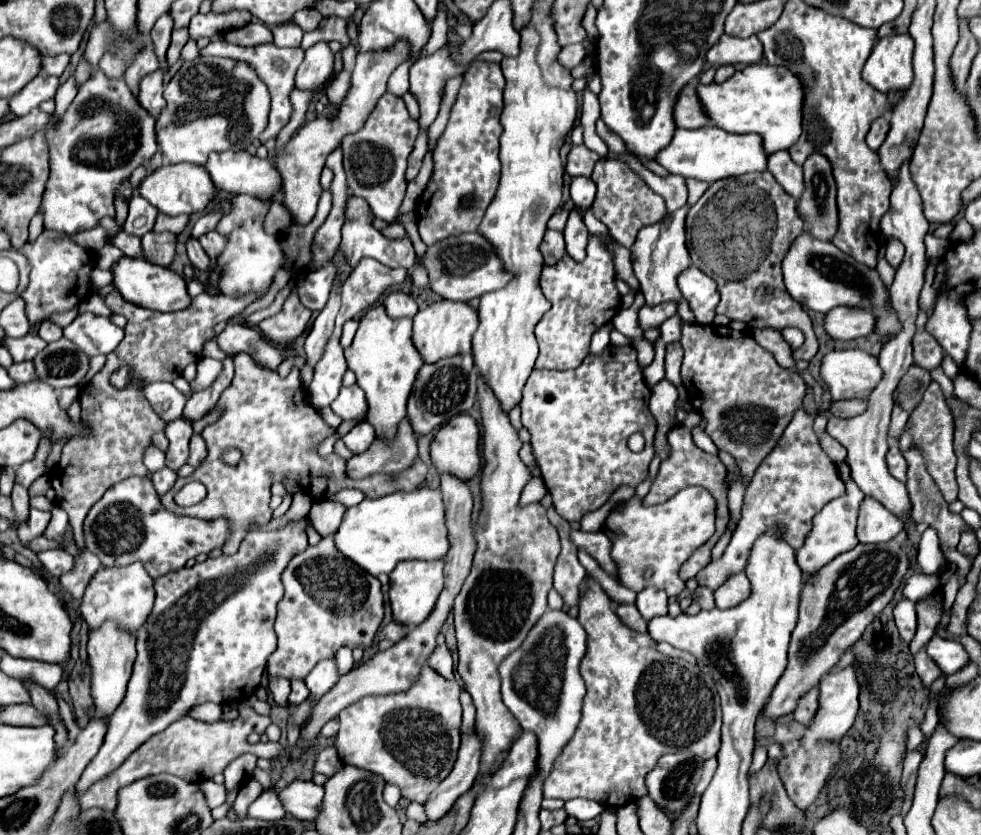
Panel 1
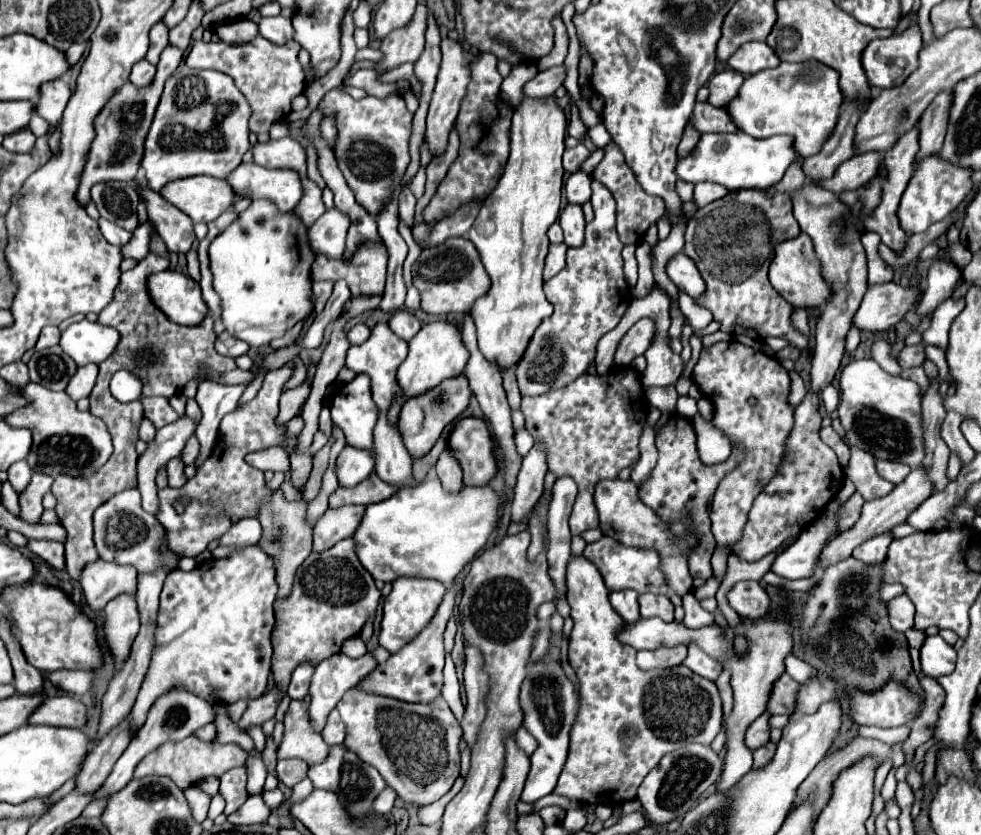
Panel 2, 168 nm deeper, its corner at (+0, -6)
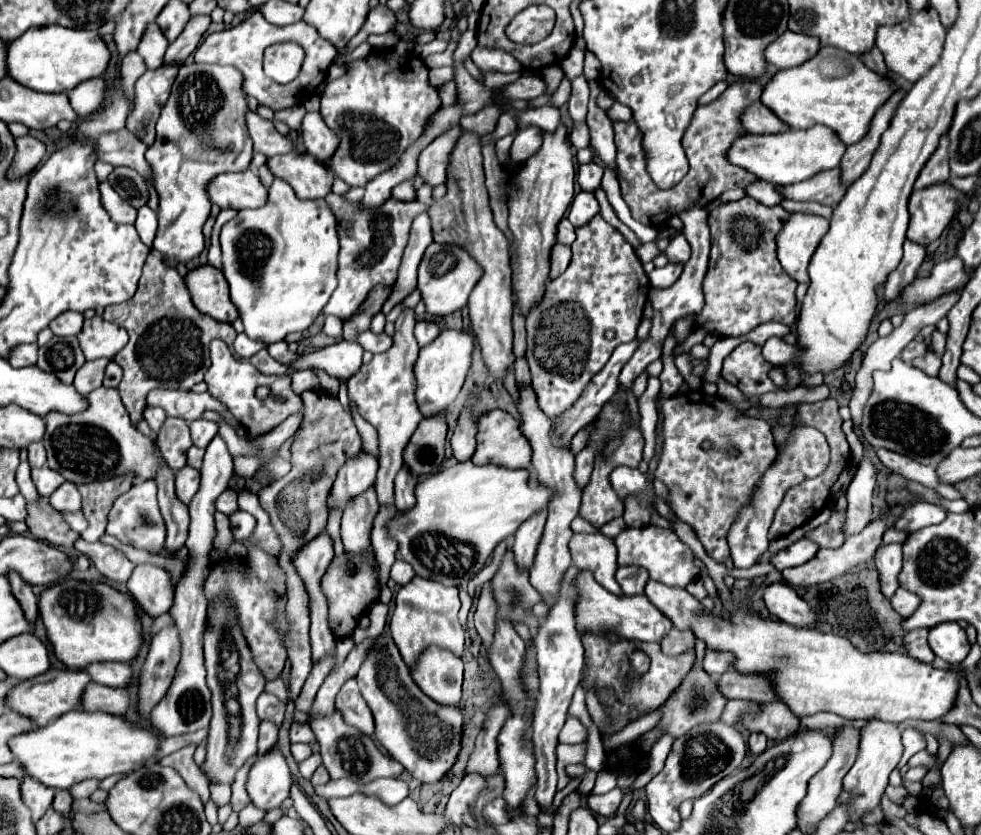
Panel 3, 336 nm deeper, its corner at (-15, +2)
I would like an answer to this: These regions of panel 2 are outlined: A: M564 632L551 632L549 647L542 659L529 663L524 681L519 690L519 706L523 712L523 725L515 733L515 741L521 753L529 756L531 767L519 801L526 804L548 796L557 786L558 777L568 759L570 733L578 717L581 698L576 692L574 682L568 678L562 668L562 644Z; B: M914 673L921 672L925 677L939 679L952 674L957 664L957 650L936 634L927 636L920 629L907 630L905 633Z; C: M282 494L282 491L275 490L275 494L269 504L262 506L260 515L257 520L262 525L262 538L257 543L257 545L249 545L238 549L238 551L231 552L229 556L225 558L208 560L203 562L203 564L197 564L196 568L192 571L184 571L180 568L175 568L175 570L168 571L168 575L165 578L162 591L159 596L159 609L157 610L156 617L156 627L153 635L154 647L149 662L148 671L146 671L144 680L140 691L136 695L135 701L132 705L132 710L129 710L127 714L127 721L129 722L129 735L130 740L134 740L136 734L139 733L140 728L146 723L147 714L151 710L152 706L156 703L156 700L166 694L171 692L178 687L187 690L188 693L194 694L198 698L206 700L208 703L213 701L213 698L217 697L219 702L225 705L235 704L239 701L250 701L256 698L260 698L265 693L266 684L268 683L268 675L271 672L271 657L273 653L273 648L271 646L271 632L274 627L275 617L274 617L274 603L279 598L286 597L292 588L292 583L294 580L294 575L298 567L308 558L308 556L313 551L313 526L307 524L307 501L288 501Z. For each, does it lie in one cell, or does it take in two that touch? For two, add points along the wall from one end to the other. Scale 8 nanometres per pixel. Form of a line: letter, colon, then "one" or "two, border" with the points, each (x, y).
A: two, border (522, 725), (537, 743), (529, 756)
B: two, border (927, 636), (920, 649), (921, 671)
C: two, border (257, 545), (271, 557), (275, 565), (278, 586), (277, 598)

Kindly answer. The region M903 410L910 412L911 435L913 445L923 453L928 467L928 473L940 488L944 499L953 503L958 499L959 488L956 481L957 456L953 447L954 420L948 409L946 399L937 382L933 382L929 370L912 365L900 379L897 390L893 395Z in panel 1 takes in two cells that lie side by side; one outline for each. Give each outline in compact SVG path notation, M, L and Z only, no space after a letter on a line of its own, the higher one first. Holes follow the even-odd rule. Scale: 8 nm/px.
M912 365L904 373L904 377L900 379L893 398L901 405L903 410L911 413L913 409L917 408L917 404L920 404L923 400L923 394L932 381L929 370Z
M931 382L927 391L923 394L923 400L917 404L917 408L910 413L911 435L913 445L923 453L928 467L928 473L940 488L944 499L953 503L958 499L959 488L956 481L957 456L953 447L954 420L952 412L948 409L946 399L937 382Z

